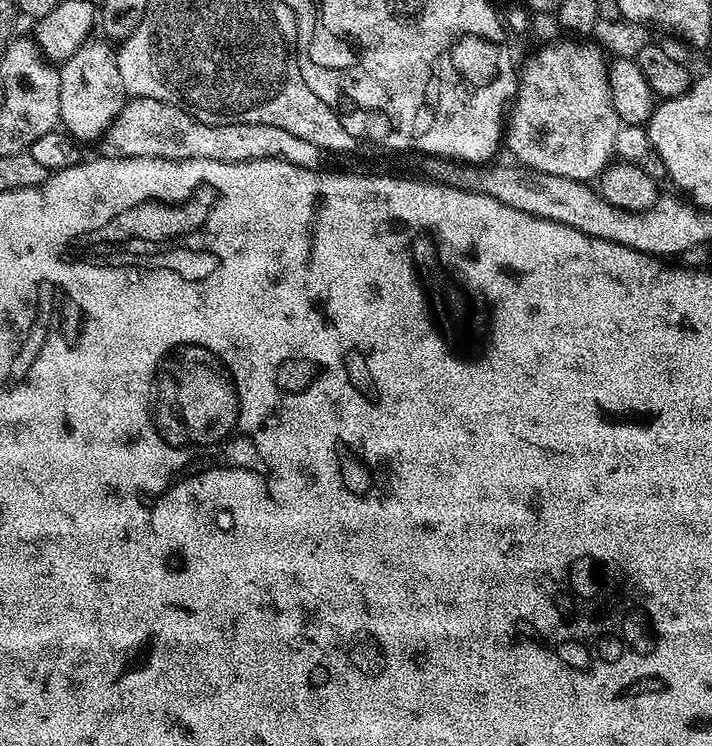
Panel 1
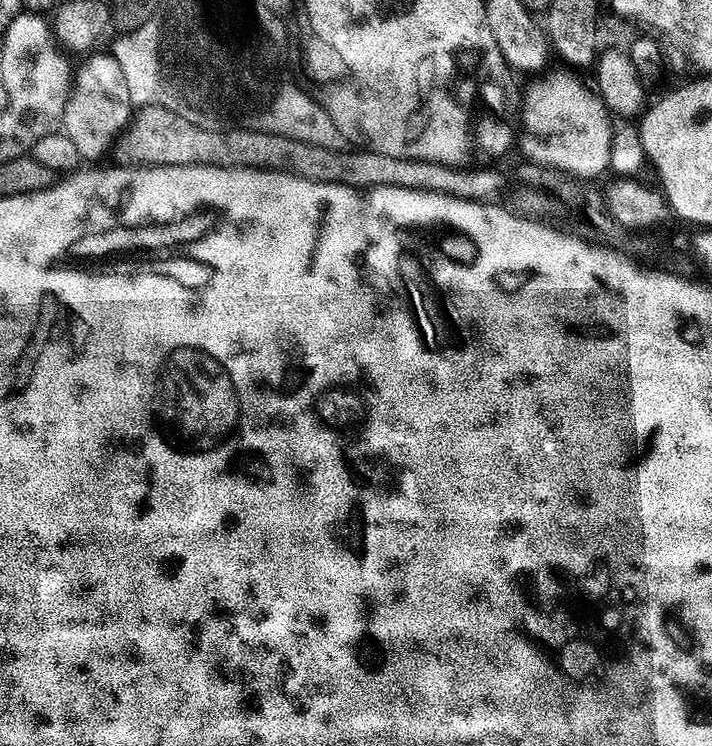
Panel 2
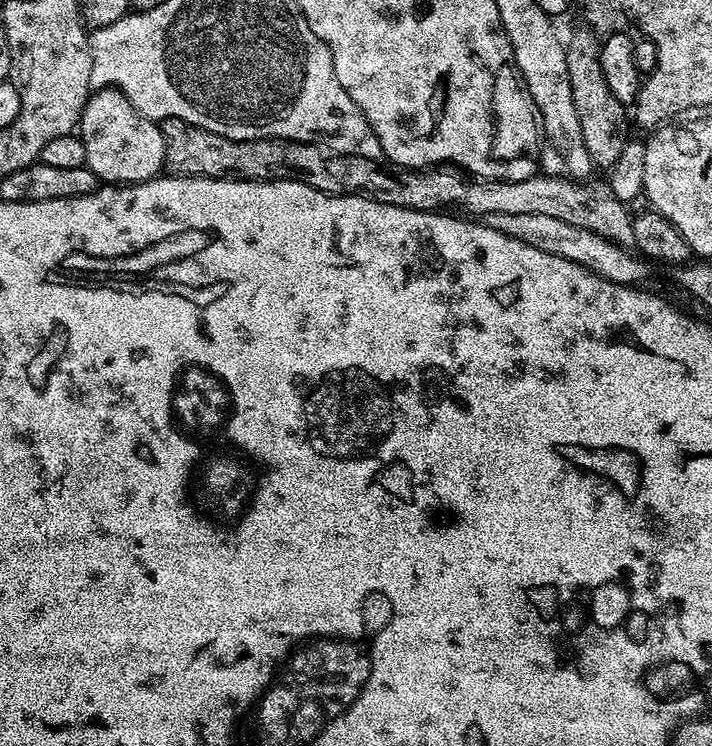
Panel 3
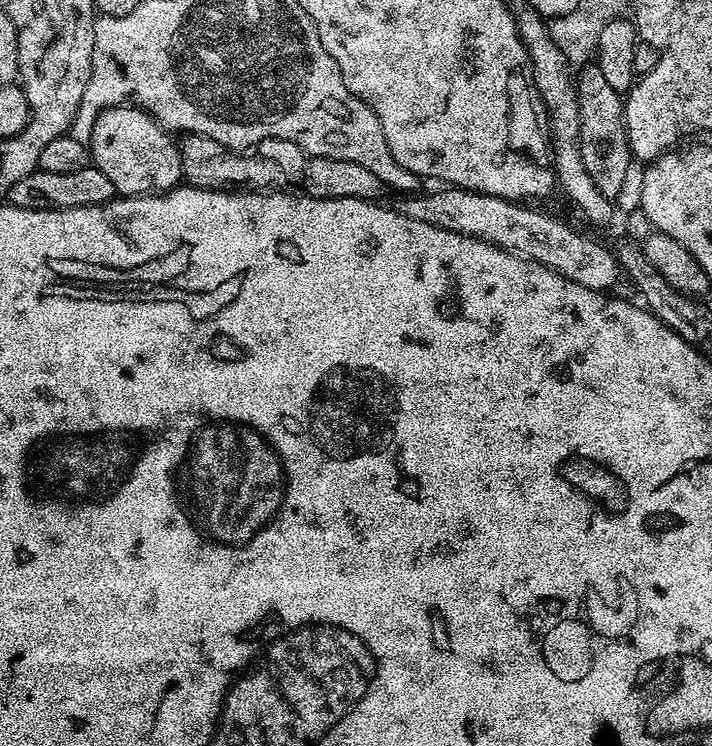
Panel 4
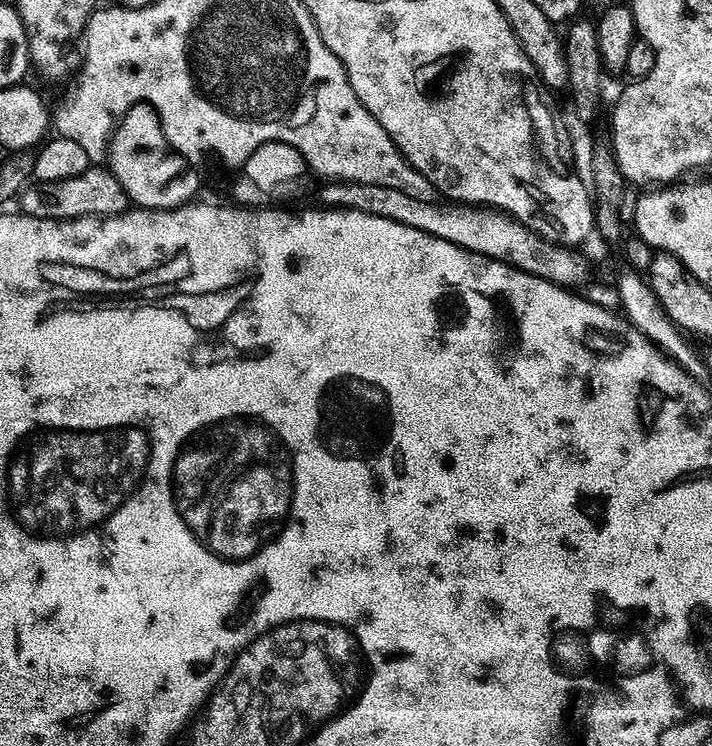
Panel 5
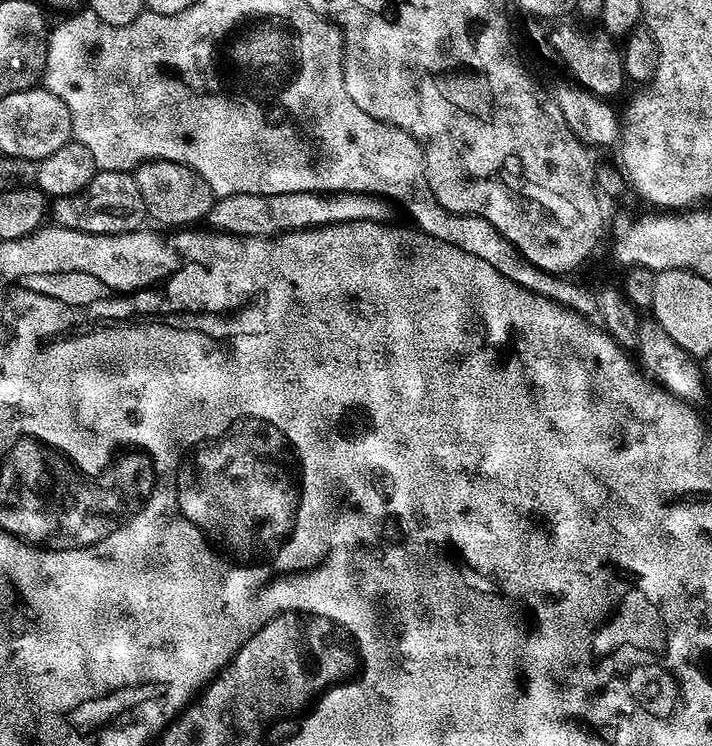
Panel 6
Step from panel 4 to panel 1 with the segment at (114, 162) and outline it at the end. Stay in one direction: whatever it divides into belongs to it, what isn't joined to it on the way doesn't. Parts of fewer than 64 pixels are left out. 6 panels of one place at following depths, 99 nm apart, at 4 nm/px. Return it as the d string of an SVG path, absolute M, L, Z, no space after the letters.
M88 38L74 50L69 60L59 65L60 124L69 136L77 141L95 141L102 136L113 117L126 99L122 74L118 74L118 62L113 45L107 39Z

